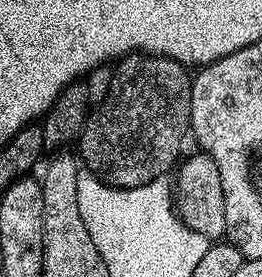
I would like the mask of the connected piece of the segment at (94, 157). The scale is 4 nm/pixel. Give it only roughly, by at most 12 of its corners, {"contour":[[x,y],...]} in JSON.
{"contour":[[127,54],[76,143],[122,190],[169,175],[191,71]]}

